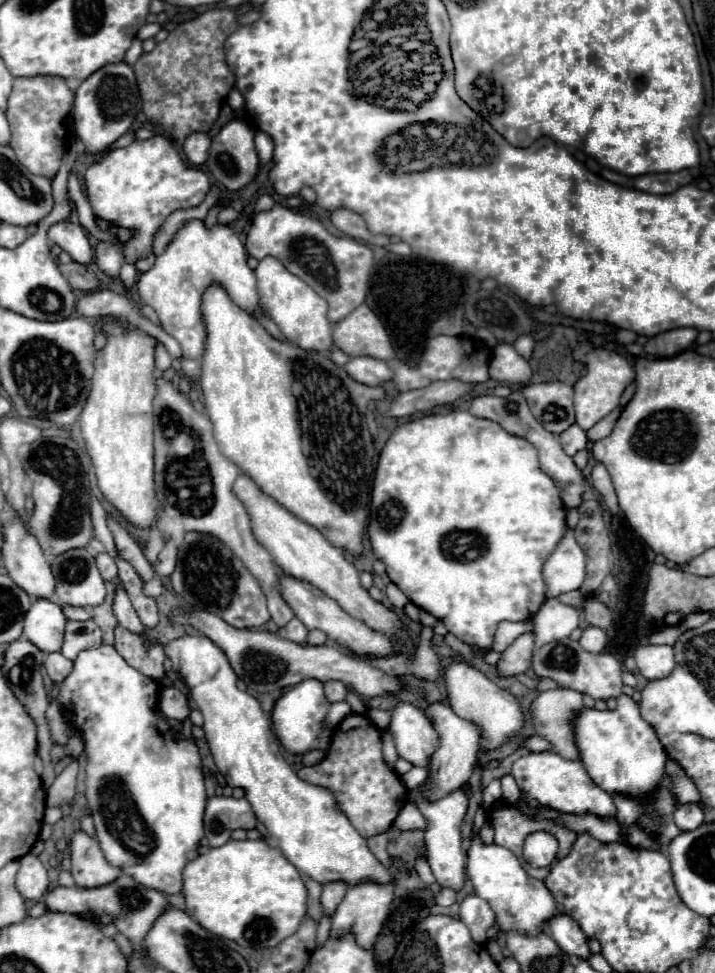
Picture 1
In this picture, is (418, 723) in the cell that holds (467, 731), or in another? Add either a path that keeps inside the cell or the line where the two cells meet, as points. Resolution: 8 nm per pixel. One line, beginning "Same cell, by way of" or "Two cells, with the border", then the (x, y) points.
Two cells, with the border (424, 708), (424, 713), (431, 719), (440, 736), (439, 747), (436, 747), (436, 752), (432, 755), (428, 769)

